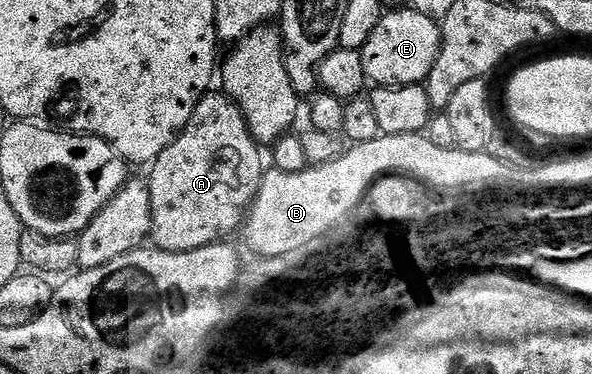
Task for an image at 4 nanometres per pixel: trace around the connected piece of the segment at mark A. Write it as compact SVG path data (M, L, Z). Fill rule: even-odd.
M207 92L198 102L196 111L192 111L192 119L188 119L181 135L153 161L149 170L151 173L148 184L152 195L150 237L153 244L164 251L196 251L205 245L219 244L223 239L229 238L226 237L229 233L237 234L262 185L263 150L250 134L248 123L237 103L227 97L225 92L214 92Z

